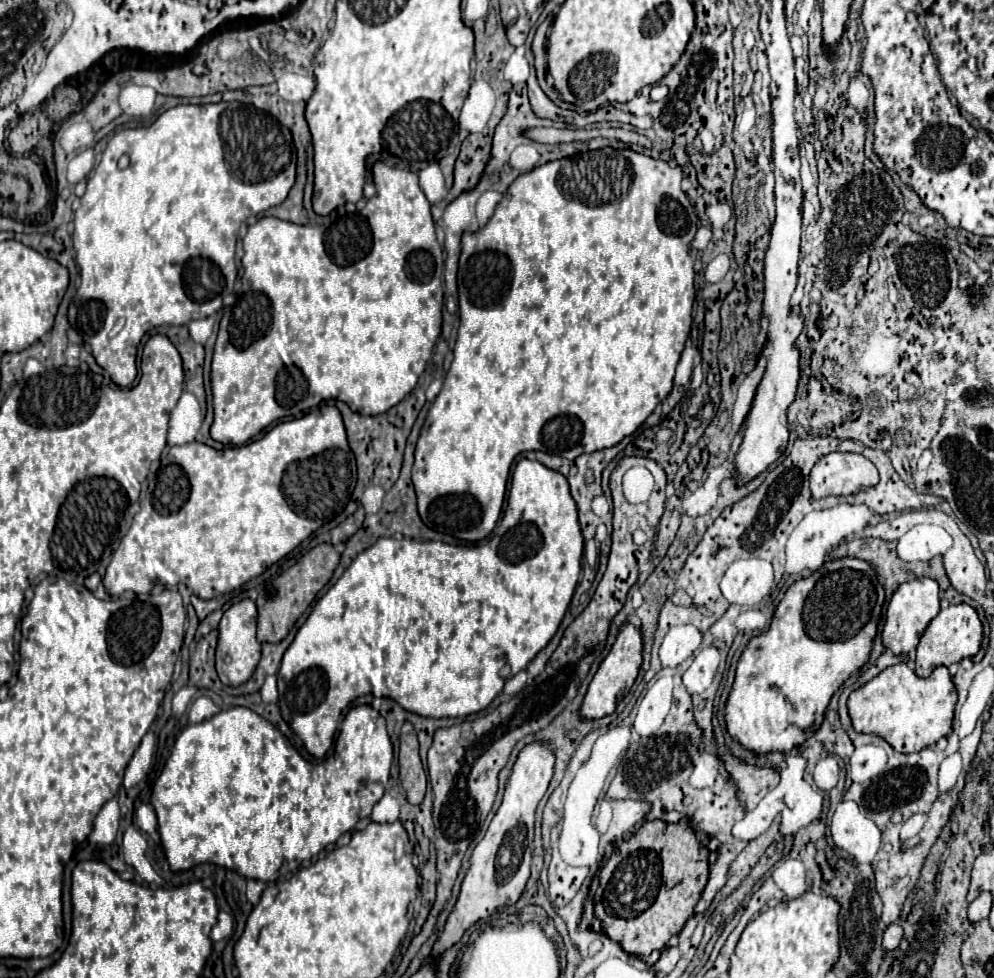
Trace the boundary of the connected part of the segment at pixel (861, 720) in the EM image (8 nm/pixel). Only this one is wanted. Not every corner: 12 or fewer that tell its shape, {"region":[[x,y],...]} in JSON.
{"region":[[898,663],[852,691],[858,733],[918,753],[952,731],[946,667]]}

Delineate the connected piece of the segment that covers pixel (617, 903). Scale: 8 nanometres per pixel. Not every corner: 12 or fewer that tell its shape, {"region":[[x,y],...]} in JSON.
{"region":[[688,817],[644,821],[600,871],[604,933],[668,945],[708,883]]}

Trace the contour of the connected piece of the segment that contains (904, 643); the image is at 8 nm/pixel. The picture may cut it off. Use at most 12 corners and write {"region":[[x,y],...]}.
{"region":[[930,577],[900,585],[886,609],[884,647],[916,649],[940,611]]}

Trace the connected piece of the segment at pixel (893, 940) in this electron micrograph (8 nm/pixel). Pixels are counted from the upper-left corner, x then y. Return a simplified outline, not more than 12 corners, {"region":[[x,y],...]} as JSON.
{"region":[[892,923],[884,931],[884,951],[894,951],[902,941],[902,929]]}

